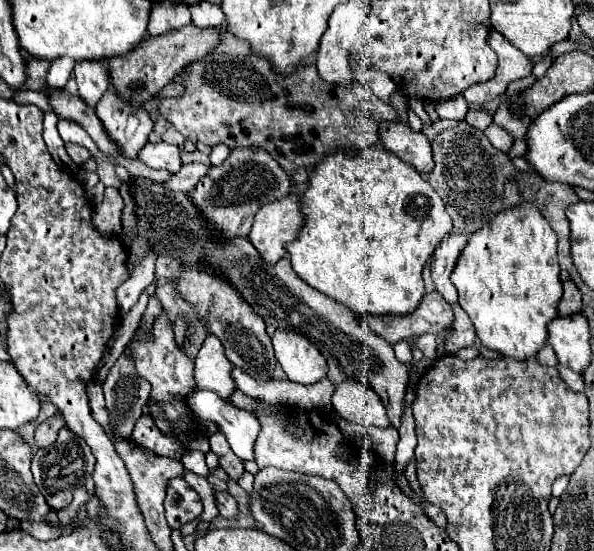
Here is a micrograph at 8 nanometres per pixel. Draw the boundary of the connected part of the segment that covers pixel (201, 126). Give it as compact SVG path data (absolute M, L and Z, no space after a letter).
M207 54L201 60L187 64L181 70L185 92L179 98L159 98L159 116L175 126L183 136L197 138L197 142L215 146L225 144L233 146L263 146L285 170L297 170L305 166L313 170L313 166L323 160L325 154L335 152L337 148L369 148L379 142L379 126L381 122L395 122L397 110L387 102L379 100L369 88L353 82L351 88L343 84L325 82L315 62L299 64L291 76L275 74L273 66L267 58L251 54L245 58L225 56L225 54Z

